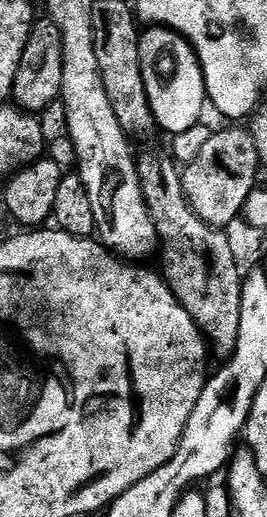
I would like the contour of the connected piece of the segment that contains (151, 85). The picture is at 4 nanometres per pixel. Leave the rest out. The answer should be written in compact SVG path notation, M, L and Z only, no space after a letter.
M153 24L140 31L137 47L143 88L147 92L147 109L153 113L154 120L169 136L181 134L200 123L205 106L207 110L205 77L201 71L201 61L197 59L196 50L189 45L188 38L182 38L168 26Z

